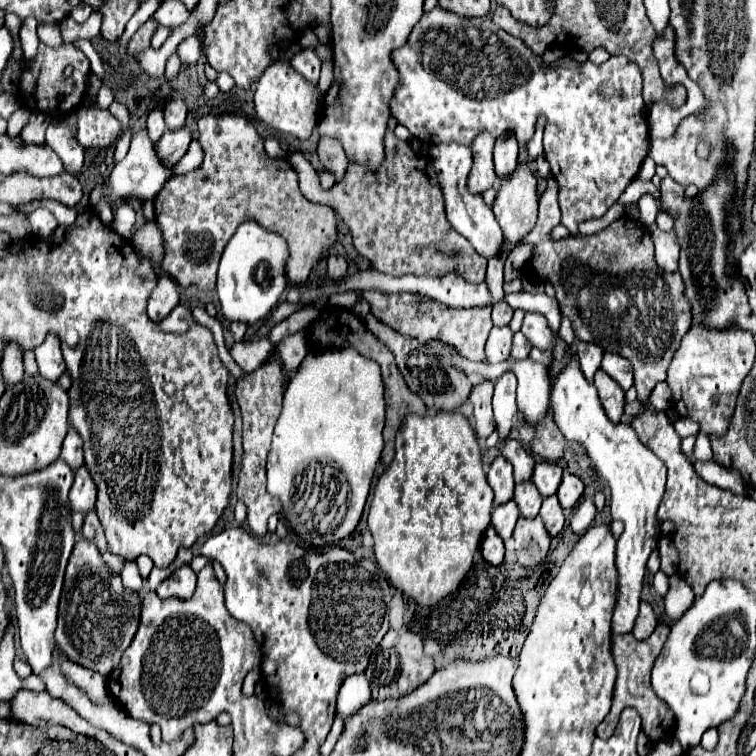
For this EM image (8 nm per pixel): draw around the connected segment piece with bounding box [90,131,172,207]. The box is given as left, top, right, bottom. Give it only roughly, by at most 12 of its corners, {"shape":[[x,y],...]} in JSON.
{"shape":[[136,133],[90,203],[154,199],[170,179],[154,143]]}

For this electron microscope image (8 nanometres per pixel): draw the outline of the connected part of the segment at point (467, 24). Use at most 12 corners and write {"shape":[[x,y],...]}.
{"shape":[[436,7],[394,51],[422,141],[544,153],[562,225],[602,217],[648,155],[640,69],[544,65]]}

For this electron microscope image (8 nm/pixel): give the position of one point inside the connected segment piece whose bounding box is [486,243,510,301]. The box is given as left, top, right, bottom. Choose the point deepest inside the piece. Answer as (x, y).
(494, 279)

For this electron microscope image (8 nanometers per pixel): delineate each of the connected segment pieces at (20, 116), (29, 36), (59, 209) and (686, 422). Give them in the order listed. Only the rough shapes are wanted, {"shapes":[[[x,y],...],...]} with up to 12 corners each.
{"shapes":[[[14,111],[8,119],[8,135],[18,135],[28,123],[30,111]],[[34,17],[25,19],[20,39],[25,61],[37,55],[38,22]],[[38,201],[60,225],[74,225],[78,211],[58,201]],[[676,419],[674,429],[680,437],[696,435],[698,425],[690,419]]]}

